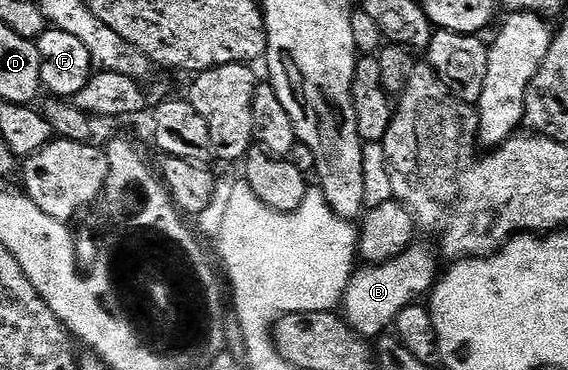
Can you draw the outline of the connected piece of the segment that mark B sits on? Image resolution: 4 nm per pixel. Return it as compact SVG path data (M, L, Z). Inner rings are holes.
M414 242L390 261L366 264L353 271L344 293L342 314L349 326L365 338L383 335L395 323L402 308L411 305L417 295L427 295L438 277L440 267L435 247Z

